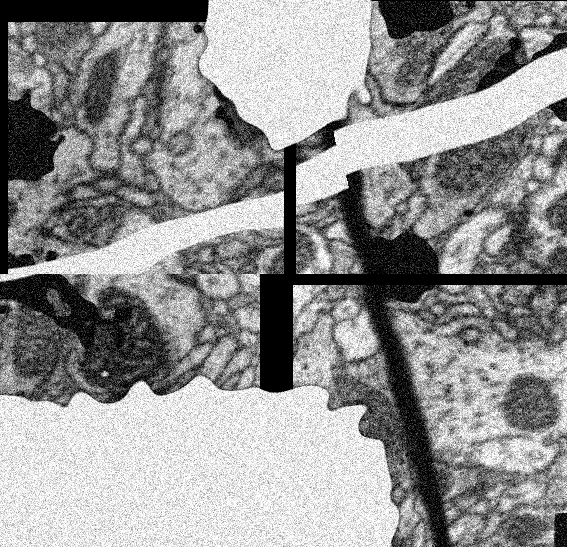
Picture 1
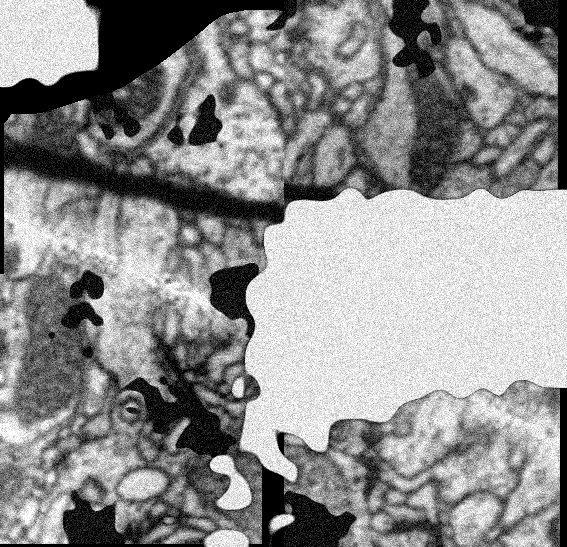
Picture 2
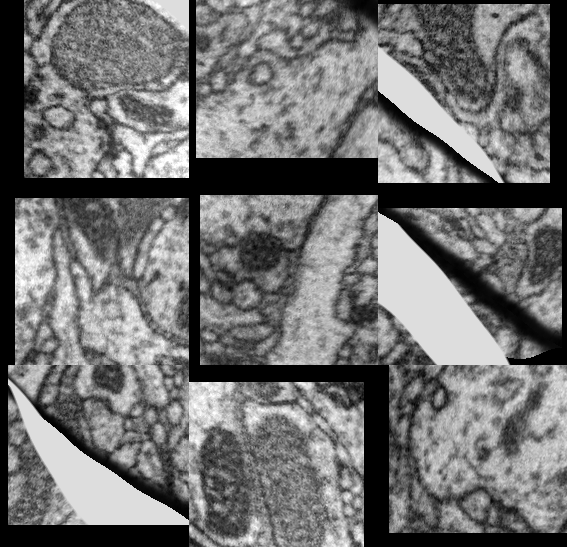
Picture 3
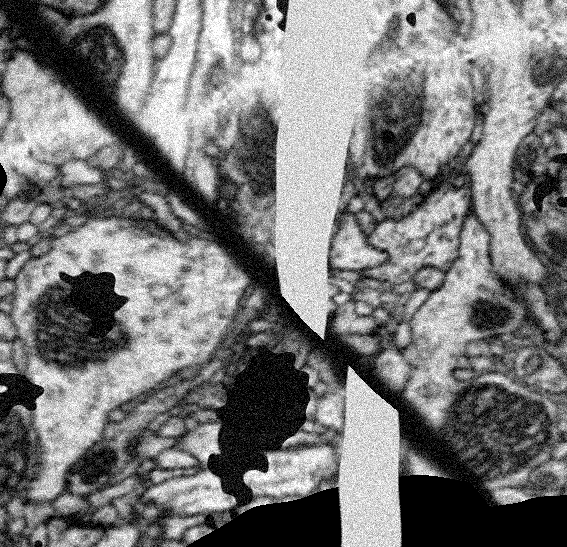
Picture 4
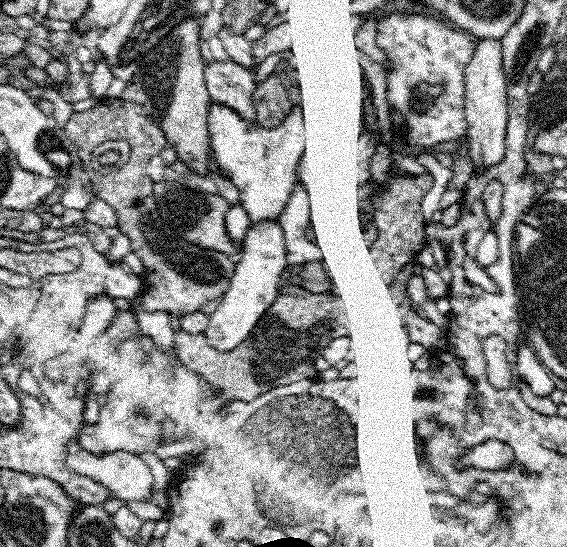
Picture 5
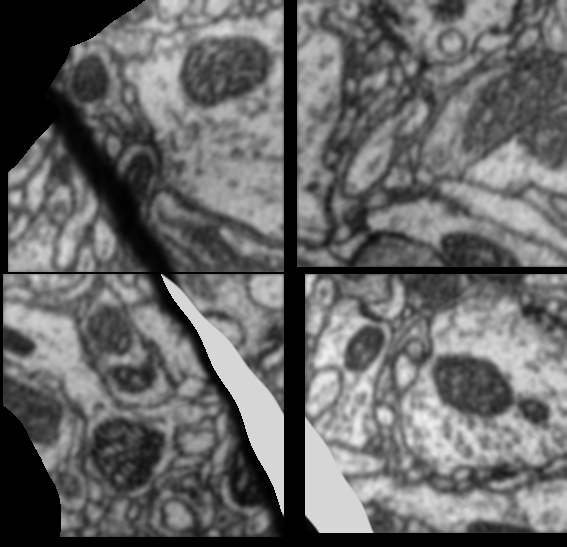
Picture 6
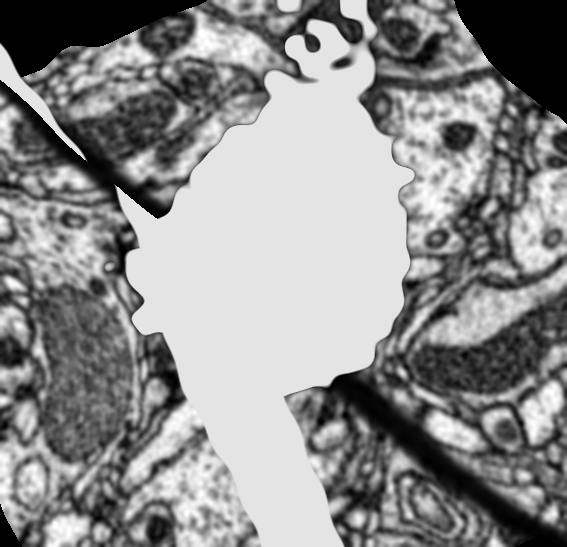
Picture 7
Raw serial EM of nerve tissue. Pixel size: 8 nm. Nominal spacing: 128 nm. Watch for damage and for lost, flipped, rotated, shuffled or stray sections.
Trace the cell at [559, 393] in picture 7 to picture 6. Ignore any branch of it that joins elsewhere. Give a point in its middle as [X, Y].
[556, 31]

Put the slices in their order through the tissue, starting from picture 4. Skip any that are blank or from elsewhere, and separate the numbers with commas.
4, 6, 1, 3, 7, 2, 5

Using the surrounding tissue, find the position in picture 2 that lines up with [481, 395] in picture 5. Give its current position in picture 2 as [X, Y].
[148, 430]

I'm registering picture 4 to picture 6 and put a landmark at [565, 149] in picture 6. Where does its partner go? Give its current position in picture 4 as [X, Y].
[100, 55]

